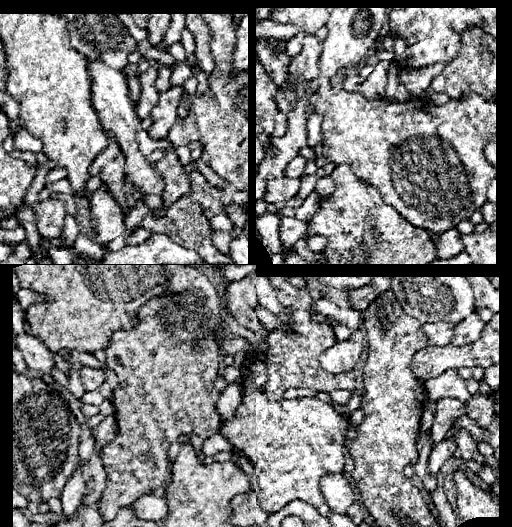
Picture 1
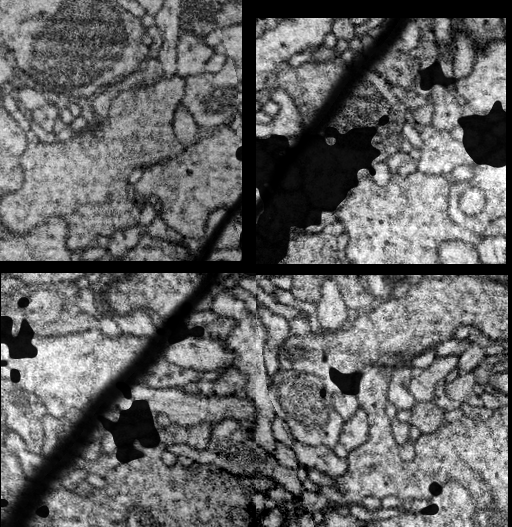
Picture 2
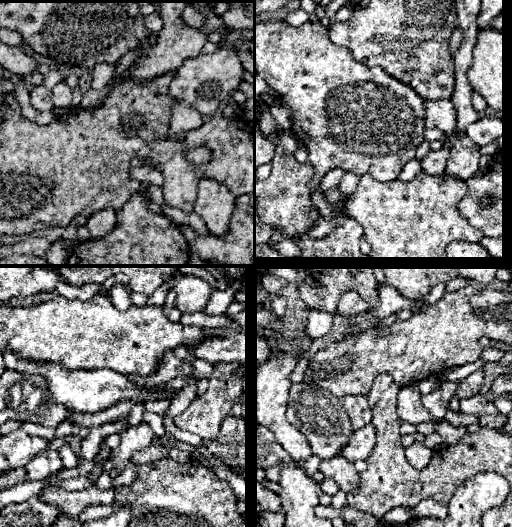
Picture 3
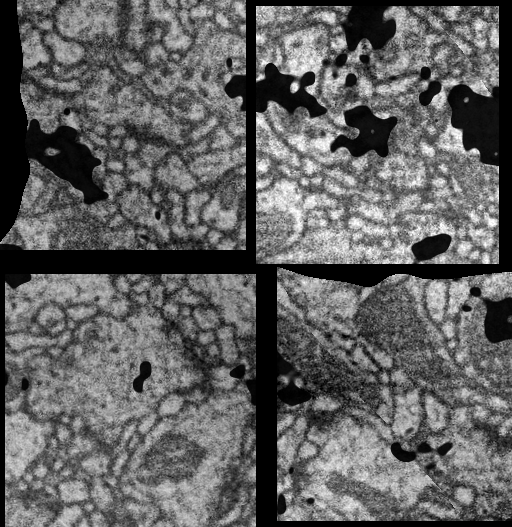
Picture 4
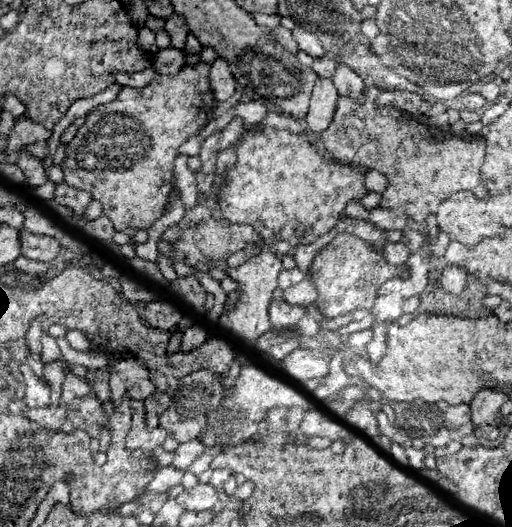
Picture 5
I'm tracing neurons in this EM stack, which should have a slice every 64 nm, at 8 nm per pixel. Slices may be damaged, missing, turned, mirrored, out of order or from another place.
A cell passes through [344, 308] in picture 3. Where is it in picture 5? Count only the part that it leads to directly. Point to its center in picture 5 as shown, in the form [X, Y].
[162, 316]

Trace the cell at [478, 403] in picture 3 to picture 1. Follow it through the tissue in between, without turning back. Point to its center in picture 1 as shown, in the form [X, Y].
[466, 449]

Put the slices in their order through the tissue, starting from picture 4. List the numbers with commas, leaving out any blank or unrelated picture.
4, 5, 2, 1, 3

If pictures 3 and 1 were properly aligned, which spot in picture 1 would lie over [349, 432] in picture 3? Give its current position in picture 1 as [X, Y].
[452, 317]

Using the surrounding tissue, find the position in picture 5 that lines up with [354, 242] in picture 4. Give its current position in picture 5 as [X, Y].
[309, 448]

